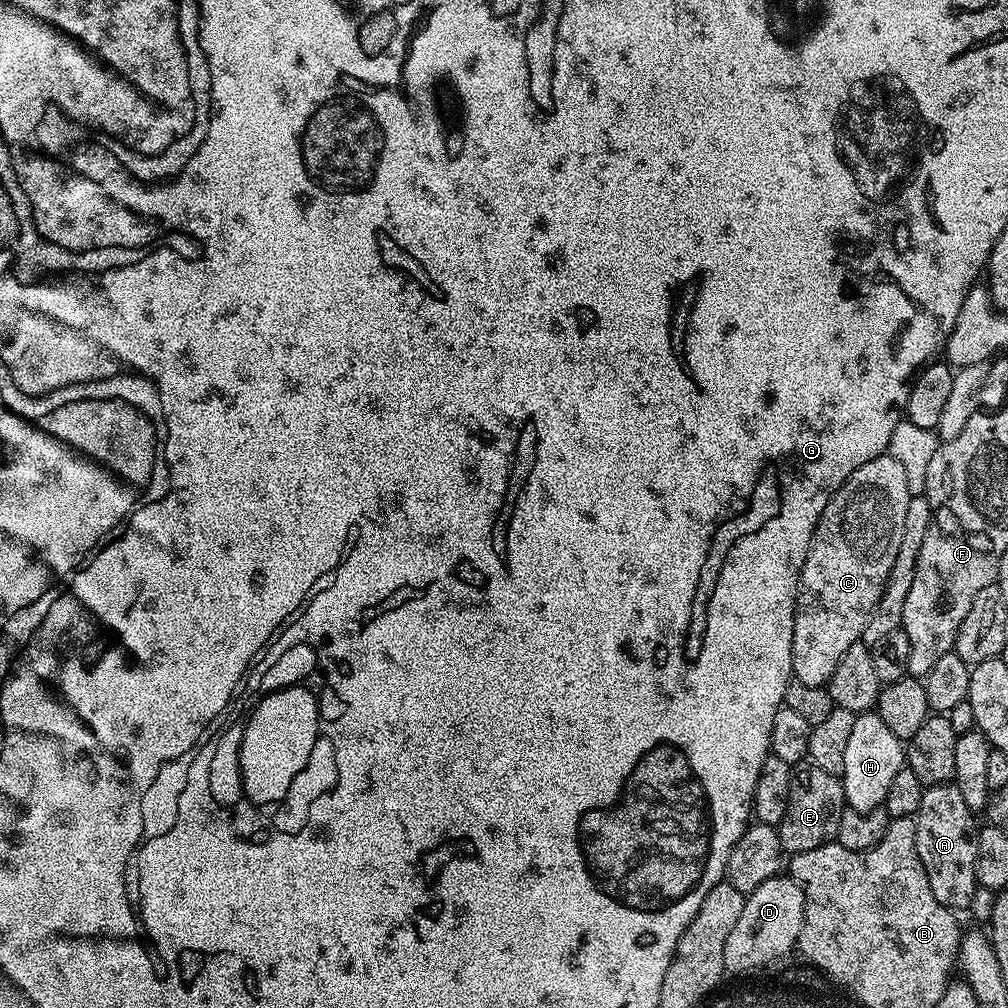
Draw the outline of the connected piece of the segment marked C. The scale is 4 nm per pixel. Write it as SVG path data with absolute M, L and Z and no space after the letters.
M885 454L866 462L862 466L858 466L858 470L854 470L854 474L850 474L848 481L830 498L826 510L822 510L822 518L818 518L818 526L810 538L810 550L806 554L806 562L800 571L800 587L796 594L796 613L794 614L792 675L795 679L801 680L806 686L825 687L829 678L834 674L838 662L842 662L842 654L846 654L846 650L850 650L850 646L861 643L860 635L862 630L866 630L866 622L870 622L870 614L874 610L874 606L878 606L878 602L882 598L884 587L890 578L890 570L894 570L894 558L898 558L898 546L902 546L902 534L906 530L906 506L910 506L912 498L912 494L907 490L906 472L903 470L901 463L889 454Z

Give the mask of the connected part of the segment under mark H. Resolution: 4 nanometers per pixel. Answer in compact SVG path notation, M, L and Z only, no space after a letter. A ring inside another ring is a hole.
M875 711L859 713L854 722L854 731L850 733L850 743L846 745L846 766L844 767L844 798L847 807L859 812L869 812L881 807L890 790L890 781L898 775L898 770L905 767L906 748L902 741L882 722Z

